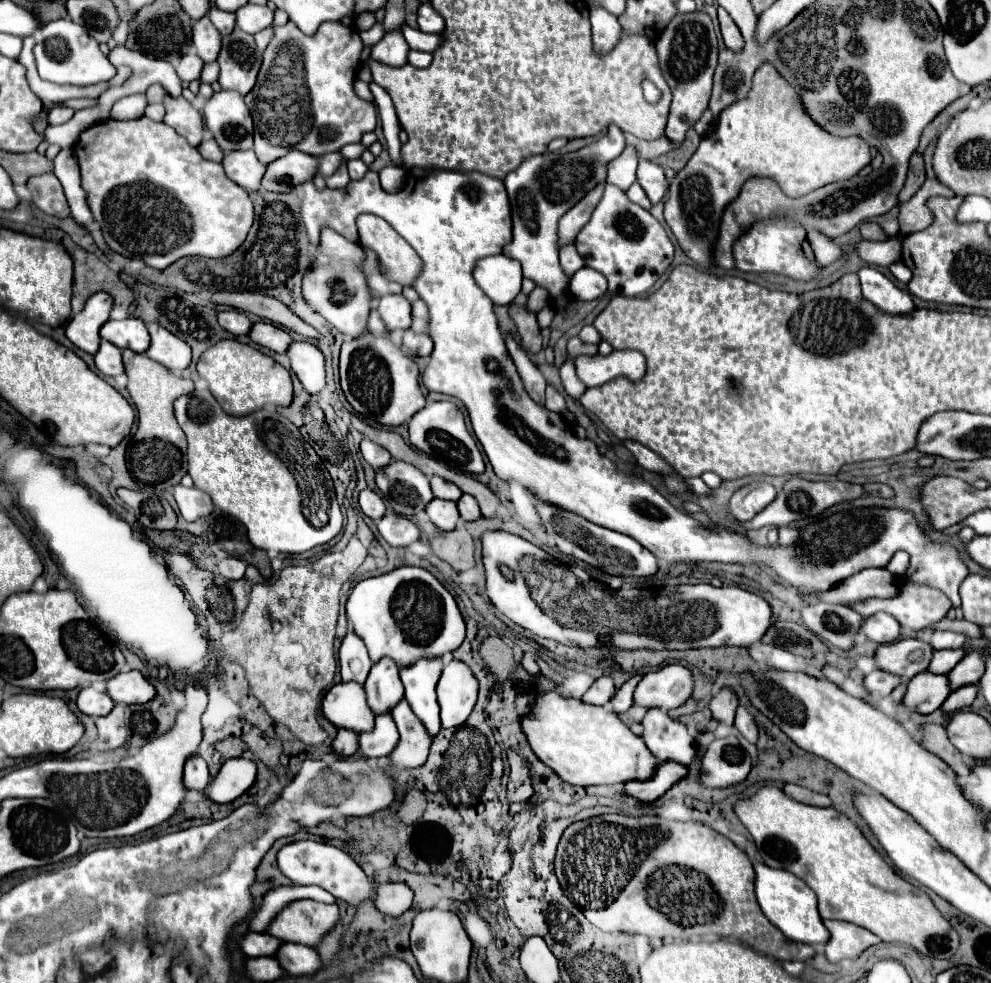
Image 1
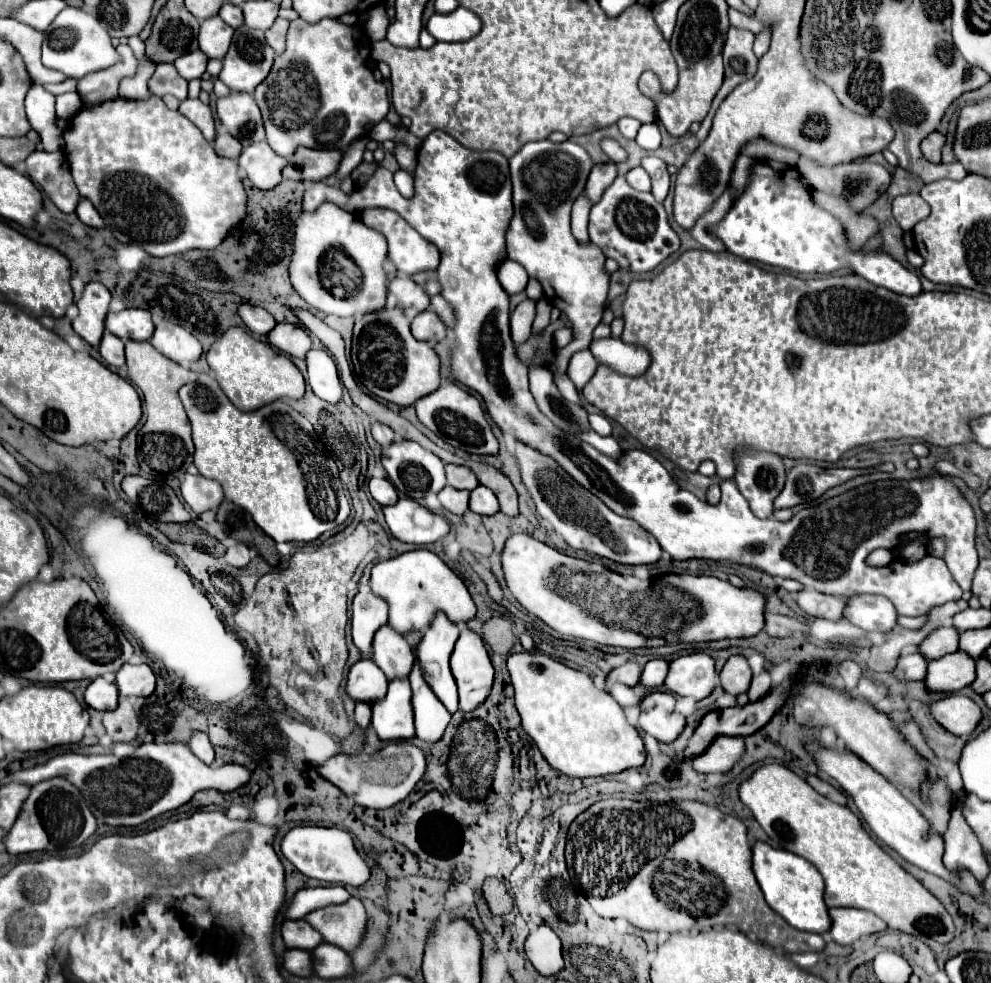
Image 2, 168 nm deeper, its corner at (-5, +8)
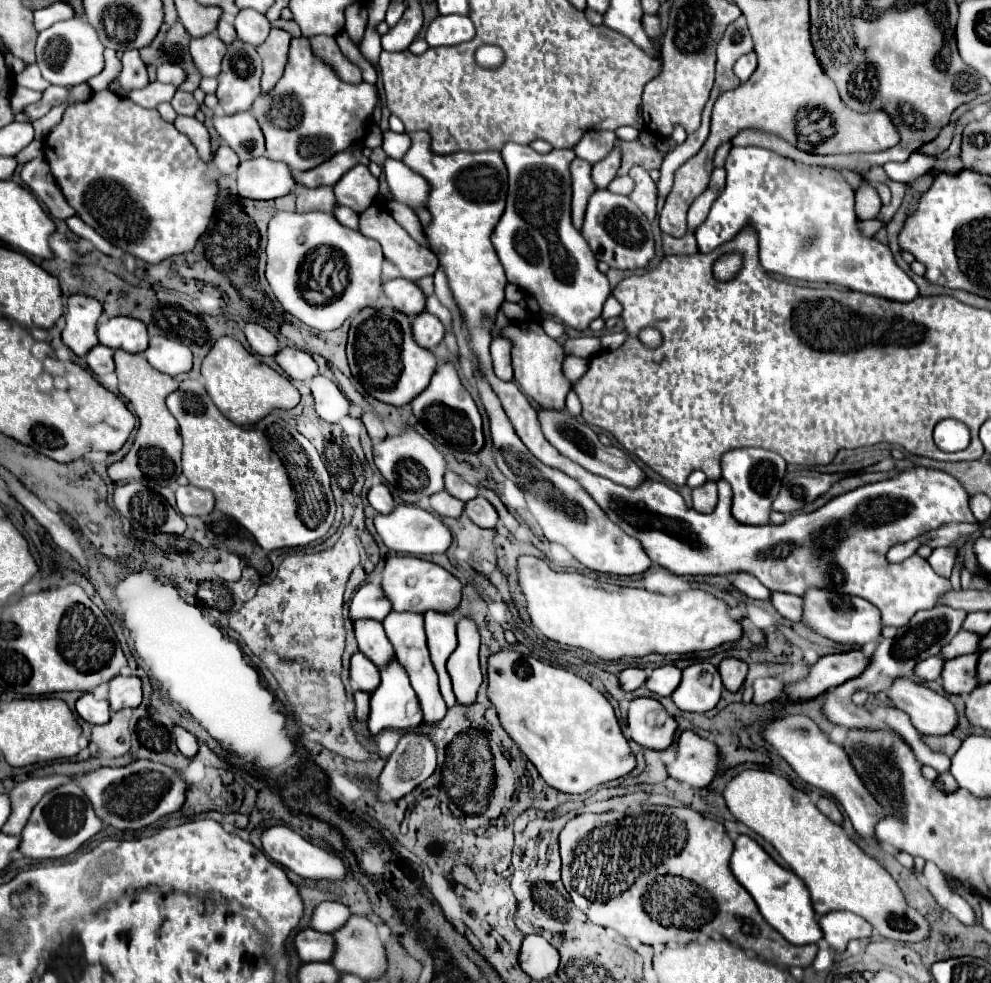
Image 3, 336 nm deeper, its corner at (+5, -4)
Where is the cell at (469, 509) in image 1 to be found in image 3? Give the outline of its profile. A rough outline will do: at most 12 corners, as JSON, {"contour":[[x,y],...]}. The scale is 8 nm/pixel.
{"contour":[[484,496],[466,502],[464,512],[480,528],[498,522],[494,506]]}

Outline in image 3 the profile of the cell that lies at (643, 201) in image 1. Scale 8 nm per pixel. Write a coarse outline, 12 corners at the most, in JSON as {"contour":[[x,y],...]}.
{"contour":[[616,176],[608,186],[614,194],[630,196],[634,180]]}

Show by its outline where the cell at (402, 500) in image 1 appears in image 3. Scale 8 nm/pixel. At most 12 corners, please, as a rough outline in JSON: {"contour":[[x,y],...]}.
{"contour":[[412,428],[374,444],[398,502],[444,490],[442,454]]}

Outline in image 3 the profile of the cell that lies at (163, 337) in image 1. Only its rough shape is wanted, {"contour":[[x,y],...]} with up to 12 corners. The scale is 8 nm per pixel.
{"contour":[[152,336],[144,356],[170,376],[190,372],[192,352],[166,336]]}

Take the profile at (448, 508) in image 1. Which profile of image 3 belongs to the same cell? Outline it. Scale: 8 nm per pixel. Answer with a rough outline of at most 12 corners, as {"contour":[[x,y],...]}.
{"contour":[[446,490],[434,494],[430,504],[436,514],[458,518],[464,502]]}

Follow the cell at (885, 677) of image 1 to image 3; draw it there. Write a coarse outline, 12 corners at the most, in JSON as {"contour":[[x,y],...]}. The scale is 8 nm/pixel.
{"contour":[[930,656],[916,664],[914,674],[928,682],[938,680],[944,660]]}

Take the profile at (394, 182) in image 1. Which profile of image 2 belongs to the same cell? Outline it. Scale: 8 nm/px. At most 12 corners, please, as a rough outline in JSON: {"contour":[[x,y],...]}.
{"contour":[[404,170],[394,174],[398,192],[404,198],[414,196],[412,176]]}

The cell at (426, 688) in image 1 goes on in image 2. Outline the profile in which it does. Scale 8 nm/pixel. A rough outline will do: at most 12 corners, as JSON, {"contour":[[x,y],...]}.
{"contour":[[436,612],[416,648],[428,684],[452,714],[450,672],[460,626]]}

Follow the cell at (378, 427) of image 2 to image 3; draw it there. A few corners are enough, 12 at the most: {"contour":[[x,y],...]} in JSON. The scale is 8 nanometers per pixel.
{"contour":[[366,412],[362,422],[372,442],[384,440],[386,428],[376,412]]}

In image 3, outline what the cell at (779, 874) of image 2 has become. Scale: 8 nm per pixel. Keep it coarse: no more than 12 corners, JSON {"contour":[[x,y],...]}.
{"contour":[[738,836],[736,880],[788,942],[822,938],[804,880]]}

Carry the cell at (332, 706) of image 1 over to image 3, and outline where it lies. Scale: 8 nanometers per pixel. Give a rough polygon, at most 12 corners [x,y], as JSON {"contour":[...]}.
{"contour":[[364,654],[350,660],[354,690],[372,694],[380,672]]}

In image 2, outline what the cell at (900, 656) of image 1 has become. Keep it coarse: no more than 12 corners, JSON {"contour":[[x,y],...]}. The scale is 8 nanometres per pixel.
{"contour":[[954,626],[934,630],[918,650],[928,660],[956,652],[960,632]]}

